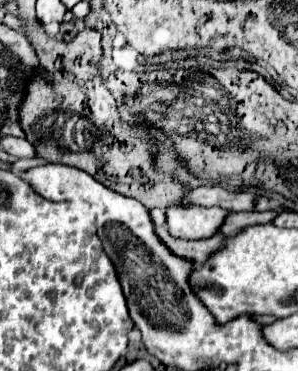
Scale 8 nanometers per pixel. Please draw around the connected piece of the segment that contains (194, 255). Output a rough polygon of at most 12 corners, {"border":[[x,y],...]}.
{"border":[[155,226],[159,240],[179,258],[201,264],[225,240],[175,240],[167,228]]}

